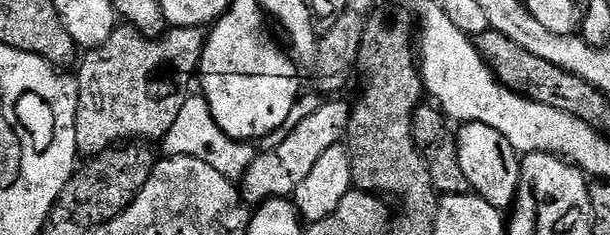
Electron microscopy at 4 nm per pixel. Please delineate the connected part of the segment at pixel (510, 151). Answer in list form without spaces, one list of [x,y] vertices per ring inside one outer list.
[[[467,122],[459,125],[456,137],[460,168],[464,168],[464,176],[468,176],[471,191],[497,210],[509,211],[518,196],[518,177],[522,171],[518,151],[504,140],[504,136],[500,136],[500,132],[496,132],[496,128],[488,128],[488,124]]]

